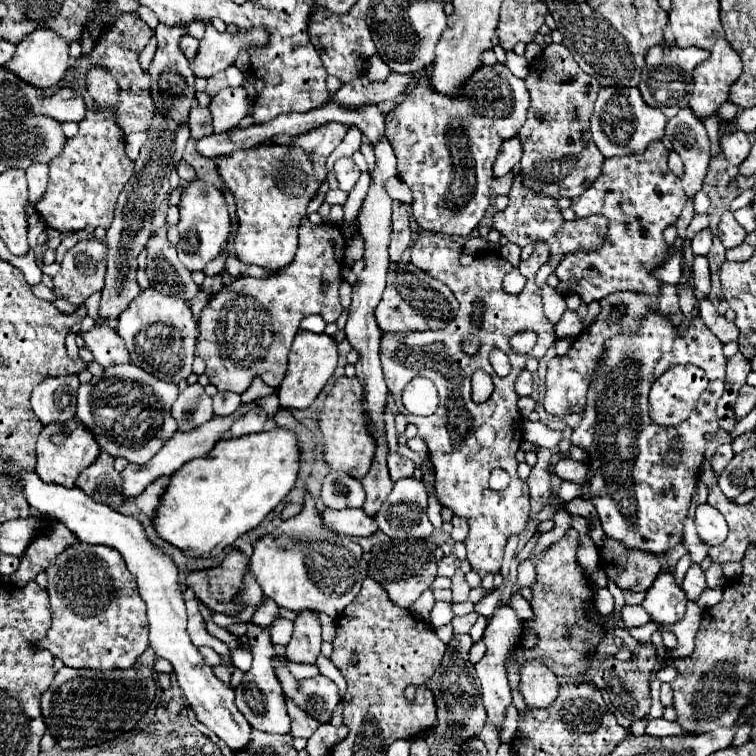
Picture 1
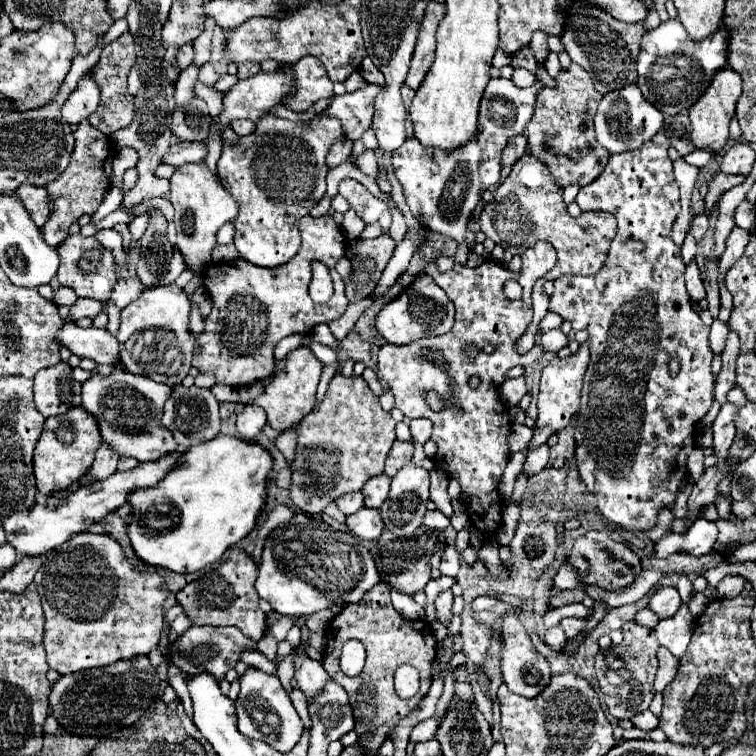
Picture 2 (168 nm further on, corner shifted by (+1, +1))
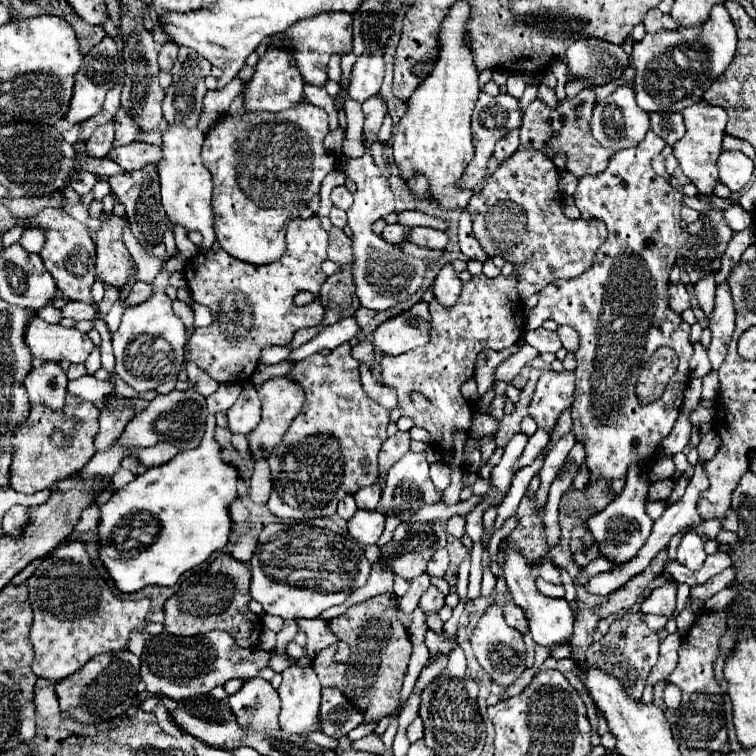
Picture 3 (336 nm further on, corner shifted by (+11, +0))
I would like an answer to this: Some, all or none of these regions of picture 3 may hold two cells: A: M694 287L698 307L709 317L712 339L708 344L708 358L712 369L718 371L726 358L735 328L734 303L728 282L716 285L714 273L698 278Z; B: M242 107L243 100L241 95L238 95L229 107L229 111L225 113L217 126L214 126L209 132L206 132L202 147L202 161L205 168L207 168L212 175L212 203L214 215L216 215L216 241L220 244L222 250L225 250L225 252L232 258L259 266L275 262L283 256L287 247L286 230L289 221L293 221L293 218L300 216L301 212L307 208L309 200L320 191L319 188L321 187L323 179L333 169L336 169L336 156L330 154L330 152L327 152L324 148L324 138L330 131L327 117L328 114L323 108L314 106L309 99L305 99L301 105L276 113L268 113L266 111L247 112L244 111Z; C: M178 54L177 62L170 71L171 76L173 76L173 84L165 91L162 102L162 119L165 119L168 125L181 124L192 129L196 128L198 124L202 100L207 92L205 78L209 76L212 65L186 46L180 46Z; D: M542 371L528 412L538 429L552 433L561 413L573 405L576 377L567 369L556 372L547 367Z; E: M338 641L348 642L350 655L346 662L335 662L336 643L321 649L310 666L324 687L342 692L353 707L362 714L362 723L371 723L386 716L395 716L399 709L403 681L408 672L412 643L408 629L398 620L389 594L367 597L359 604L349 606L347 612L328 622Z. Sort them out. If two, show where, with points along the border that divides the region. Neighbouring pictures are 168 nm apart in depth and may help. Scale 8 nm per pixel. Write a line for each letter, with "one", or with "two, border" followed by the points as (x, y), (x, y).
A: two, border (716, 285), (713, 306), (709, 316)
B: one
C: one
D: one
E: one

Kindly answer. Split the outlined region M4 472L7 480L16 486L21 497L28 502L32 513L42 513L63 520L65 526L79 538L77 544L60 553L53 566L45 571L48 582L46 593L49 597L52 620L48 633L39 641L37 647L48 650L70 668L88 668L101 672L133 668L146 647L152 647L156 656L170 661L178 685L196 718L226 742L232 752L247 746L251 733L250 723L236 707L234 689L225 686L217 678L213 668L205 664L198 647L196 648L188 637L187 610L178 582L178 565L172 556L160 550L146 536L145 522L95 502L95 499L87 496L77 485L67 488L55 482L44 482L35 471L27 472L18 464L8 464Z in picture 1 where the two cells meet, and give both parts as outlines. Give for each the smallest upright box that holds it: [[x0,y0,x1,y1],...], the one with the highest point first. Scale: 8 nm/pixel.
[[4,464,251,752],[37,541,149,672]]

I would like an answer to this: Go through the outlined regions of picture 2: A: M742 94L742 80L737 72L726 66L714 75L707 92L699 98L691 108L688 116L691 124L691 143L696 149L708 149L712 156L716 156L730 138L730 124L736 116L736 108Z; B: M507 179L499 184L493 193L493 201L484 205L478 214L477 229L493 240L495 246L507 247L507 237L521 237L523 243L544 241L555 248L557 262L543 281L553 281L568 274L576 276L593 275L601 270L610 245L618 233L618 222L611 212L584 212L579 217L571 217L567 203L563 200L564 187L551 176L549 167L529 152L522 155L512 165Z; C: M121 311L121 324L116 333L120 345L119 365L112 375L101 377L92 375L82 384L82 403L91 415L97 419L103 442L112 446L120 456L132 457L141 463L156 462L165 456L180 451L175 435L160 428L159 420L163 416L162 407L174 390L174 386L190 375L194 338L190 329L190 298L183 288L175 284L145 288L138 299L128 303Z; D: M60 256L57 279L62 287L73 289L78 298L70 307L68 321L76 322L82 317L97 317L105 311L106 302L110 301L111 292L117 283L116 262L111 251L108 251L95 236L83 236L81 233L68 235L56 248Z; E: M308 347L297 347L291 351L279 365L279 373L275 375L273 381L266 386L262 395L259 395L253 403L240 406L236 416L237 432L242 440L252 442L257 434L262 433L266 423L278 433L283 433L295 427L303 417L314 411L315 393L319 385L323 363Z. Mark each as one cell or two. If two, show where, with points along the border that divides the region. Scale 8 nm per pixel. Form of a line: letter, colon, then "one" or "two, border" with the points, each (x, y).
A: one
B: one
C: two, border (119, 365), (136, 375), (147, 376), (152, 380), (173, 388)
D: two, border (78, 298), (94, 298), (105, 304)
E: two, border (254, 402), (264, 410), (267, 422)

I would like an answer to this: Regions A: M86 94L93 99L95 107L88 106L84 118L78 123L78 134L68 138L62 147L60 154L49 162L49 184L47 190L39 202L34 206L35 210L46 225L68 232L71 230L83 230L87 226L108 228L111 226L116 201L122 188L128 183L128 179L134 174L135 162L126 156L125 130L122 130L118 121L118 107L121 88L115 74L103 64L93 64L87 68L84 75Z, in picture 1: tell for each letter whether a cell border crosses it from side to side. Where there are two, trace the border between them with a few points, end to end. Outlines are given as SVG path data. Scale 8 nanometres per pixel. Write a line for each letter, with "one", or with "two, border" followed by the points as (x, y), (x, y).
A: one

